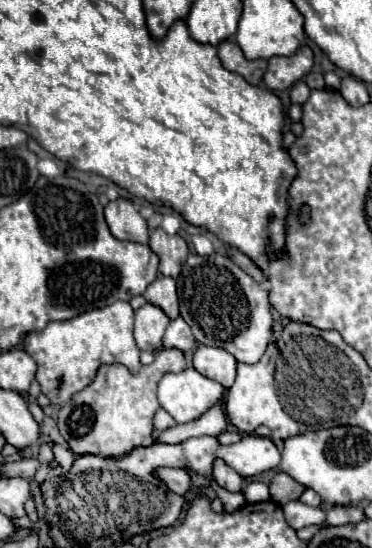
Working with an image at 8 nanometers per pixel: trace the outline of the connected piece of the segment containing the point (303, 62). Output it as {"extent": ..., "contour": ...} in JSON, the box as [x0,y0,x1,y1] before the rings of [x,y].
{"extent":[264,47,312,89],"contour":[[[300,47],[292,57],[272,57],[268,61],[268,71],[264,83],[268,89],[290,89],[294,81],[300,81],[312,69],[312,51],[310,47]]]}

